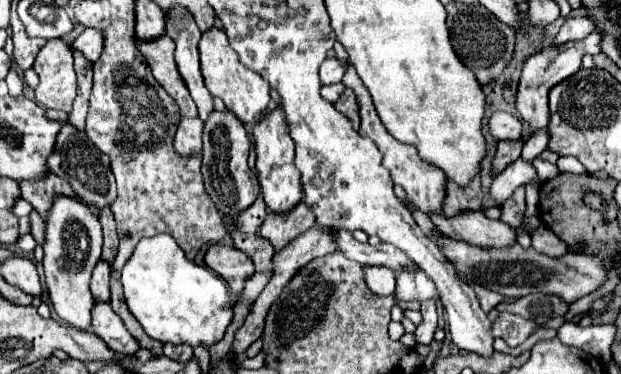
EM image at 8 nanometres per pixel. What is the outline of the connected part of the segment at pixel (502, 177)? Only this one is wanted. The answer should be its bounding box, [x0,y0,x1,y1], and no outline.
[492,157,540,203]

